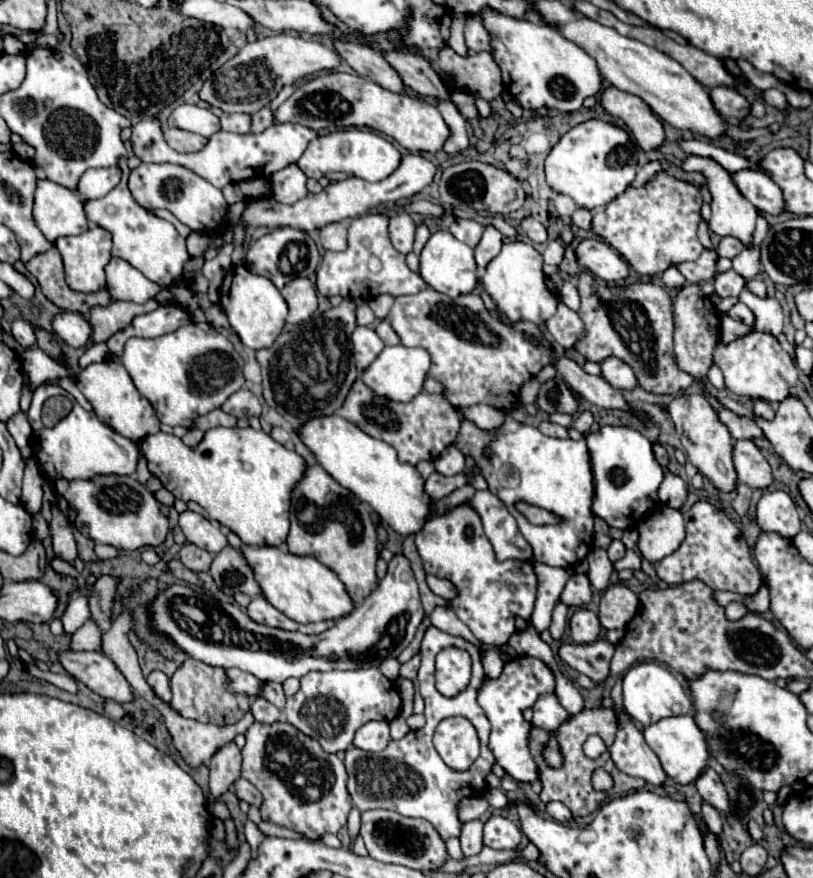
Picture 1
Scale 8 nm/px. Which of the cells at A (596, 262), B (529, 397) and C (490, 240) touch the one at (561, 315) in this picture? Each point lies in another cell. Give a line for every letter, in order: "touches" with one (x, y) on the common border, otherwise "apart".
A: apart
B: apart
C: apart

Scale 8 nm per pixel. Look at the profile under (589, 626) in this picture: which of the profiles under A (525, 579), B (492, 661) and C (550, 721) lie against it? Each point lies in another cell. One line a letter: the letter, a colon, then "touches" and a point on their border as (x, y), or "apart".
A: apart
B: apart
C: apart

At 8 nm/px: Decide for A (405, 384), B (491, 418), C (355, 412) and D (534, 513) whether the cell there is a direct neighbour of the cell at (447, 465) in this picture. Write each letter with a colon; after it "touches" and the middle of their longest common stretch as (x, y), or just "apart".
A: apart
B: apart
C: touches (442, 450)
D: apart

